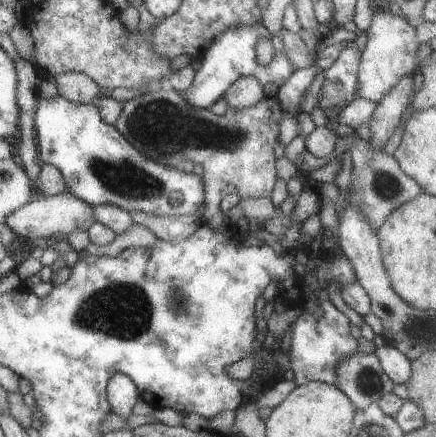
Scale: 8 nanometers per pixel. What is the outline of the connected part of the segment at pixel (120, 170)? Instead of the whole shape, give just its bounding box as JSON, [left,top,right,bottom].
[33,95,203,216]

